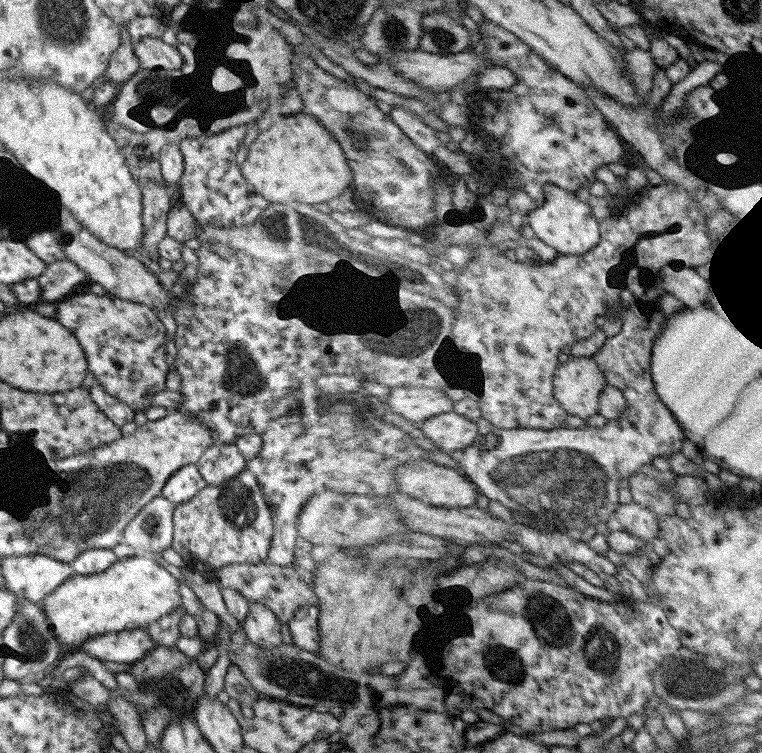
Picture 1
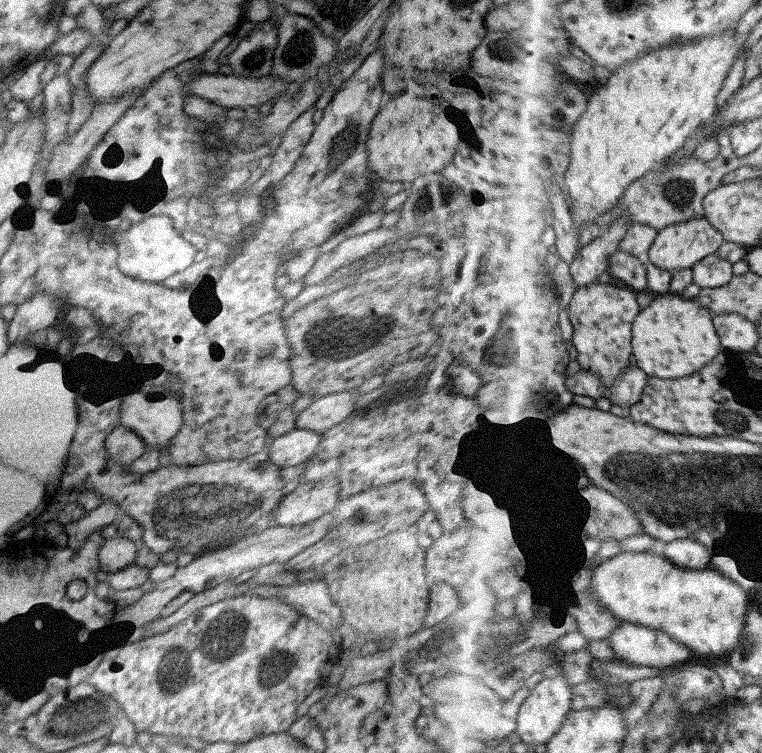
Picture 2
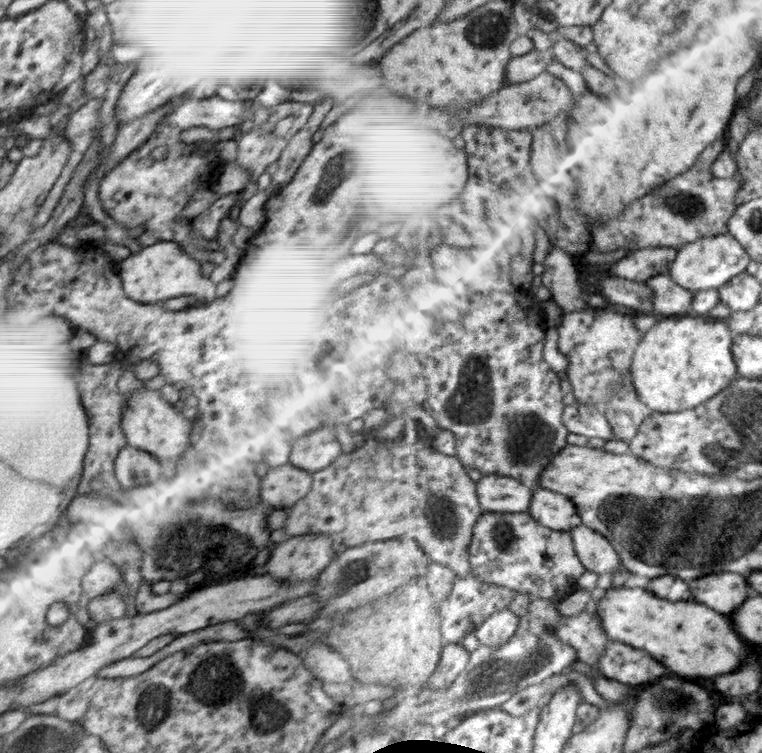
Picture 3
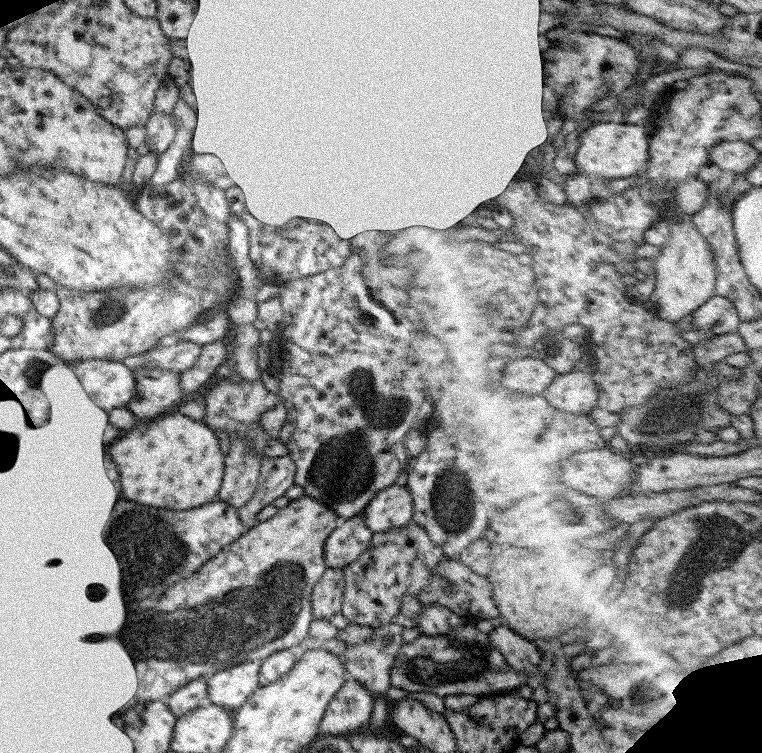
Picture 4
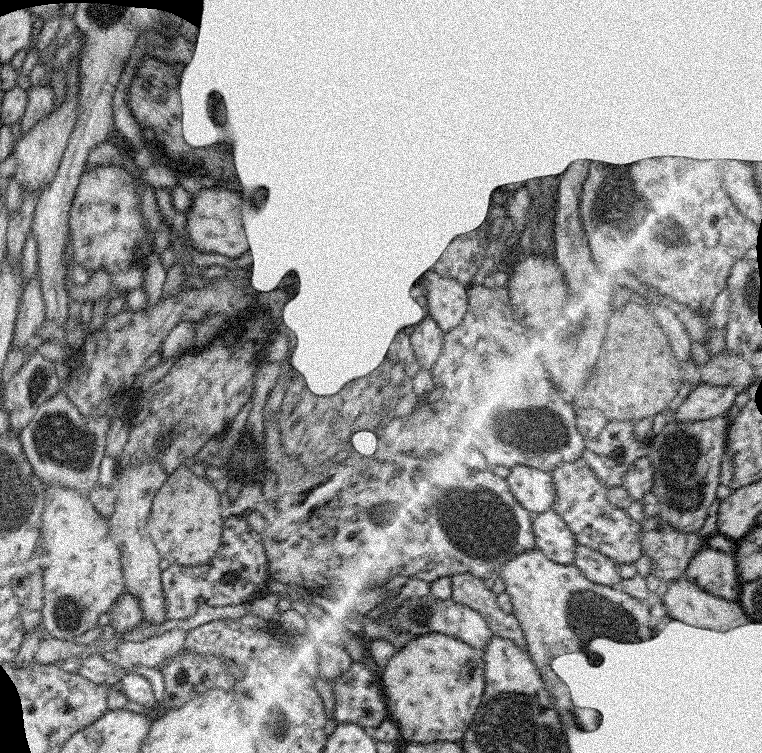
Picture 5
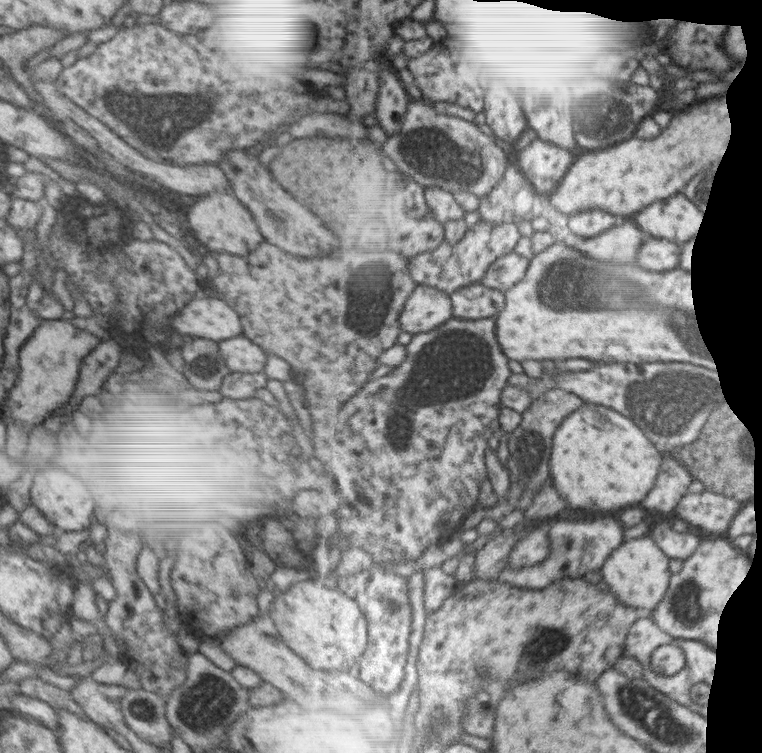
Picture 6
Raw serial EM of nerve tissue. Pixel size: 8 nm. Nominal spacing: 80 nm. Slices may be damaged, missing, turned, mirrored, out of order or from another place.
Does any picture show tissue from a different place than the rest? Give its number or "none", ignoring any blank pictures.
none

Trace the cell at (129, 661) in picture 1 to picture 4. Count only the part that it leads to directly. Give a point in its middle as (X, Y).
(349, 712)

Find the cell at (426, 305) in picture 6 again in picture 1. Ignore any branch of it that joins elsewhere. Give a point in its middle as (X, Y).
(220, 462)

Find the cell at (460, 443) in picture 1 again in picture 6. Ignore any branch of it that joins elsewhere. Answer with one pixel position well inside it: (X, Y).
(207, 317)

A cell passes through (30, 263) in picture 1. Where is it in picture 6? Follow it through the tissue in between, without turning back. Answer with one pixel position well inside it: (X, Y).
(634, 566)

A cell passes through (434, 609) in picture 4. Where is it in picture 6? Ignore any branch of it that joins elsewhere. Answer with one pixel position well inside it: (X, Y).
(443, 205)

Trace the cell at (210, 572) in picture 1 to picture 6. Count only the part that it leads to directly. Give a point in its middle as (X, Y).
(448, 266)

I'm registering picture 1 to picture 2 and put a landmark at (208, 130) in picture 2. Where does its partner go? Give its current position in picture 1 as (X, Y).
(497, 101)

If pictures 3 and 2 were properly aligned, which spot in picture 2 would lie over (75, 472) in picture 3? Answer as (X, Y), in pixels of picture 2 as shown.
(65, 455)

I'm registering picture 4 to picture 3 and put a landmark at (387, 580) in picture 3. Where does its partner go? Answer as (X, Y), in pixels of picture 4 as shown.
(530, 537)

